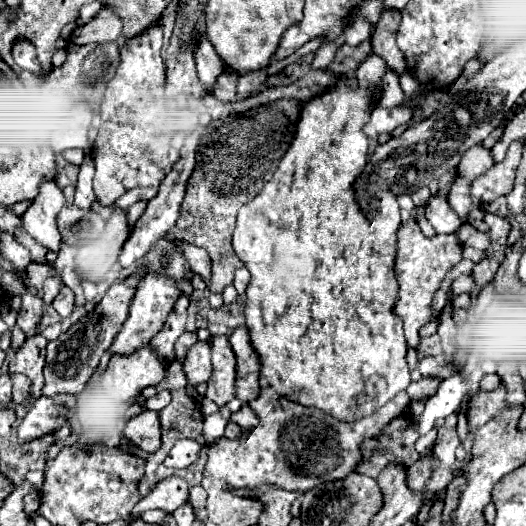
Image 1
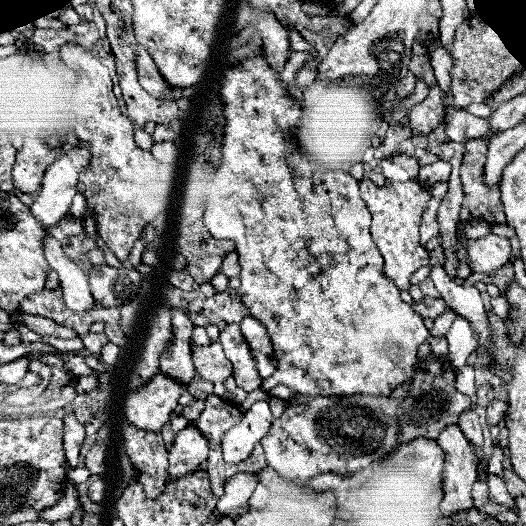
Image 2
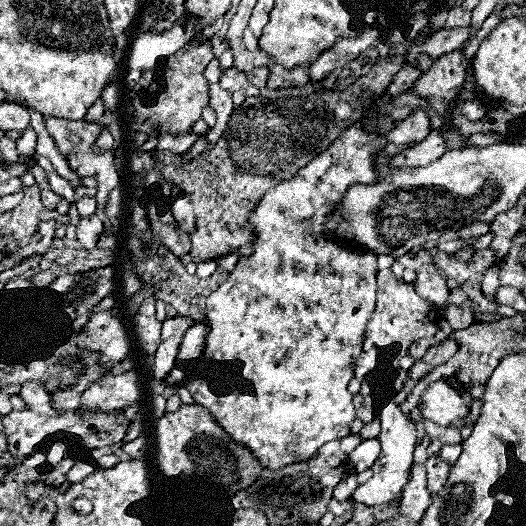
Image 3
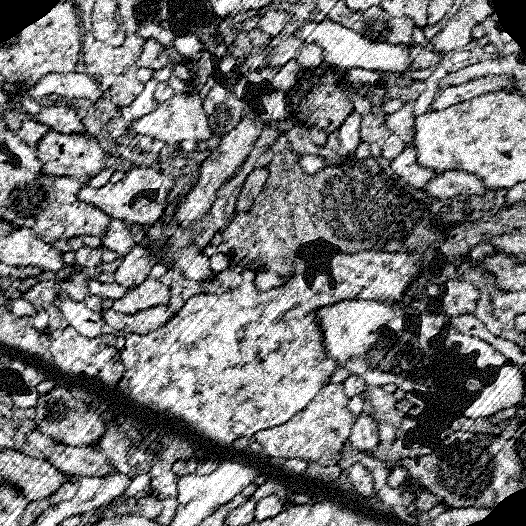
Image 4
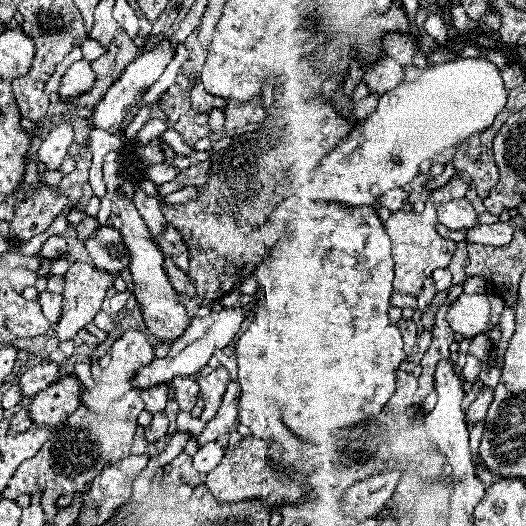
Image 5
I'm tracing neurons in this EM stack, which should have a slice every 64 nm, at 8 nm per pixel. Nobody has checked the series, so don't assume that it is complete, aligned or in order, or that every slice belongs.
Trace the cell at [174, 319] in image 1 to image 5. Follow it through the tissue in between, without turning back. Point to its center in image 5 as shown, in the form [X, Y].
[156, 399]

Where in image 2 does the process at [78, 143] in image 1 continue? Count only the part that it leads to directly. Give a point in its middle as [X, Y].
[54, 200]

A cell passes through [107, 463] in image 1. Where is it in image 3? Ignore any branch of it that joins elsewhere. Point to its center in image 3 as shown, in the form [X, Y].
[43, 423]

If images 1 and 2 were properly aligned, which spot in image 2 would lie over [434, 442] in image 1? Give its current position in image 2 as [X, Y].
[475, 378]

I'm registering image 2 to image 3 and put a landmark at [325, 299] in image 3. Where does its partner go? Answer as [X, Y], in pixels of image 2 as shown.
[330, 243]

